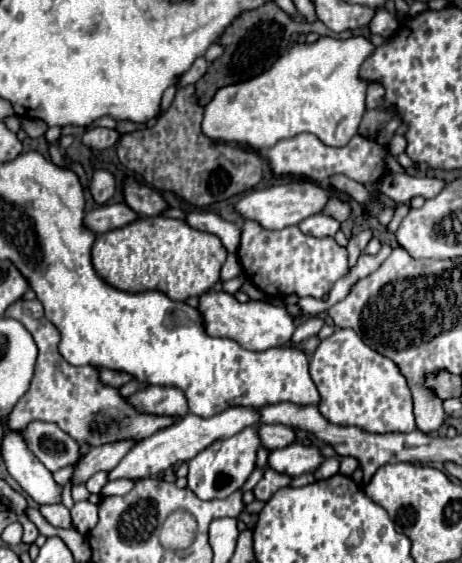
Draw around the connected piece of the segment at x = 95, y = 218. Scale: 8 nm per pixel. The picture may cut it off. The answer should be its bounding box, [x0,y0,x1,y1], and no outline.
[83,204,137,234]

